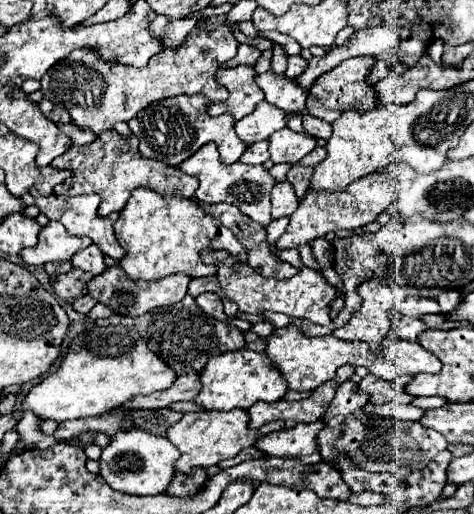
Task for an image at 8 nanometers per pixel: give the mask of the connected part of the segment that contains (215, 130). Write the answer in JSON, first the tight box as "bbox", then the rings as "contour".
{"bbox":[128,95,246,165],"contour":[[[180,95],[180,97],[152,103],[146,109],[142,109],[138,117],[128,121],[128,127],[132,129],[132,133],[140,139],[142,157],[156,159],[166,165],[180,165],[180,161],[188,159],[202,145],[212,141],[218,145],[222,163],[236,163],[244,153],[246,145],[234,133],[234,119],[228,113],[210,117],[206,113],[206,107],[208,107],[208,101],[200,95],[192,95],[192,97]]]}

